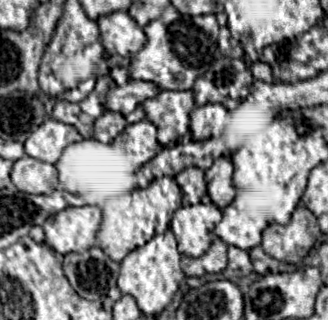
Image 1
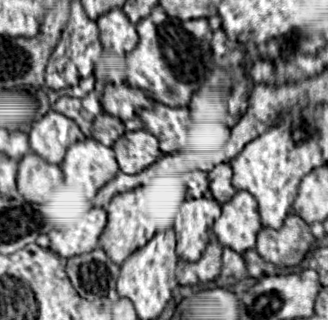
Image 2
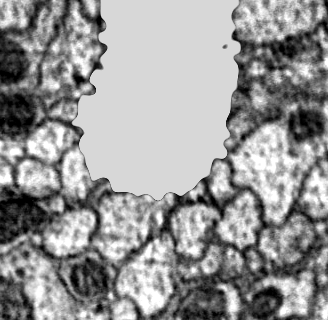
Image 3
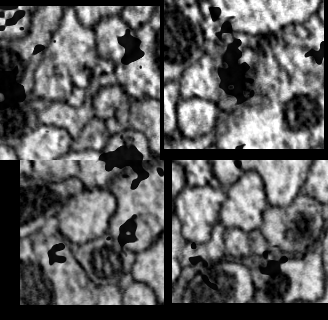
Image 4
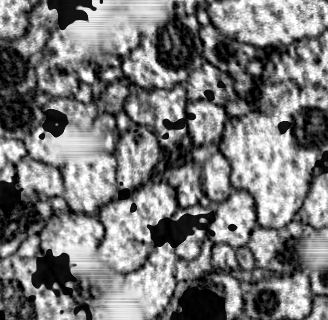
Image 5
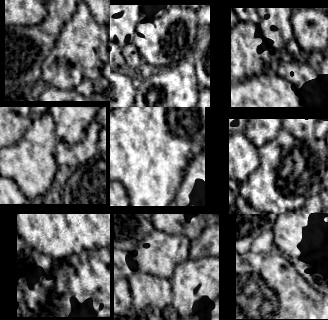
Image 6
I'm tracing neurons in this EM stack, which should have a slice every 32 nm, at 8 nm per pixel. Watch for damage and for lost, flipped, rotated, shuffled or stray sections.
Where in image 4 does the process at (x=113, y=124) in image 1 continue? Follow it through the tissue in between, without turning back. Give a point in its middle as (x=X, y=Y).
(x=95, y=136)

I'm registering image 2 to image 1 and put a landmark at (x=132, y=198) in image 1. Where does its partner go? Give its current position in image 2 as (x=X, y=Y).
(x=136, y=195)

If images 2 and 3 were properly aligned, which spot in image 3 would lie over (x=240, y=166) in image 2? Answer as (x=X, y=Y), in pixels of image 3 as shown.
(x=241, y=162)

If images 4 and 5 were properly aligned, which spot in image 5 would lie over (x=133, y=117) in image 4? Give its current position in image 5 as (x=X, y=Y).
(x=143, y=109)

